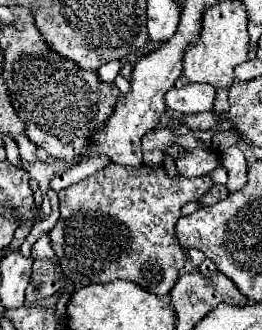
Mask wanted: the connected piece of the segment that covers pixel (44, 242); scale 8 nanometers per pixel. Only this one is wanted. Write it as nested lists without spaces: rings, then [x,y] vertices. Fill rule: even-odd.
[[[48,232],[46,234],[42,234],[38,240],[36,240],[36,244],[32,246],[32,256],[36,258],[52,258],[52,260],[56,260],[56,256],[54,256],[54,250],[52,250],[52,246],[50,246],[50,236],[48,236]]]

